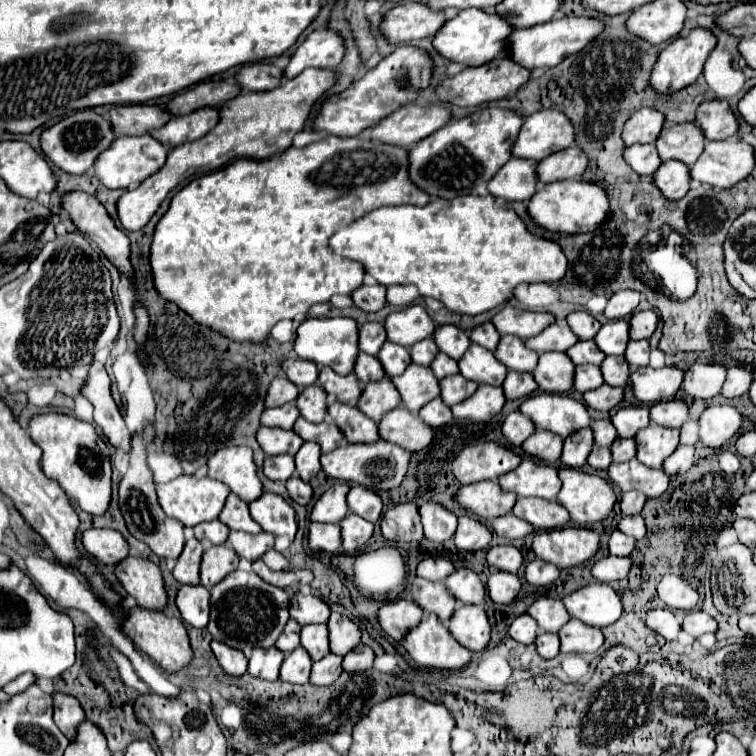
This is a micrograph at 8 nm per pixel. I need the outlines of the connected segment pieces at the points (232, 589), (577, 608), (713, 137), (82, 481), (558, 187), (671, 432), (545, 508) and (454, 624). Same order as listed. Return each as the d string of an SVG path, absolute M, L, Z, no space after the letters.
M233 571L211 589L211 621L207 625L213 639L243 651L249 657L253 647L273 647L289 621L289 595L265 583L253 571Z
M593 583L563 599L569 615L591 627L607 627L621 617L621 599L605 583Z
M703 101L697 109L695 123L701 127L707 141L721 141L735 137L739 123L727 101Z
M41 413L29 419L29 435L43 449L43 473L49 479L55 479L69 497L75 497L83 511L91 515L103 515L111 501L111 463L107 447L95 427L71 415Z
M569 179L569 181L557 181L549 183L543 189L539 189L527 205L529 217L543 229L551 233L561 235L573 235L573 233L589 233L595 231L607 215L609 199L605 195L605 189L593 183L585 183L581 179Z
M649 425L641 429L635 435L637 443L637 459L647 467L661 467L661 463L677 449L677 431L679 429L667 429Z
M519 497L513 515L531 523L535 529L557 529L569 525L569 513L557 501L537 497Z
M459 605L451 617L449 633L469 651L485 649L491 637L487 613L477 605Z

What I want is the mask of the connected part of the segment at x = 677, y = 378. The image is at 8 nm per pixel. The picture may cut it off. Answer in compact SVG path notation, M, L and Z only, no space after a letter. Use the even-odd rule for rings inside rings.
M647 365L629 373L631 391L635 399L641 403L653 403L673 397L681 387L681 379L683 371L677 367L653 369ZM663 391L675 391L675 393L663 393Z

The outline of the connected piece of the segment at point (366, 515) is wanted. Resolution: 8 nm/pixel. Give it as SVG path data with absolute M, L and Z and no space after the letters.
M351 487L347 493L347 505L349 505L349 511L357 513L359 517L371 523L375 523L383 511L381 497L375 495L373 491L365 491L365 487Z

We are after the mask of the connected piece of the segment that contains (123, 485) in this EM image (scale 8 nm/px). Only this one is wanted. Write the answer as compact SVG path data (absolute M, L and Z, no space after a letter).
M145 427L141 431L141 435L135 435L133 437L133 443L131 443L131 453L129 453L129 471L125 473L125 477L121 479L119 483L119 509L125 517L125 523L127 523L127 529L129 533L147 543L149 549L161 557L161 559L177 559L183 551L183 545L185 545L185 539L183 539L183 525L177 523L175 519L169 519L163 511L161 511L161 505L157 503L157 495L155 495L155 483L153 483L153 473L151 469L147 467L145 463L145 449L147 445L153 441L153 427Z

